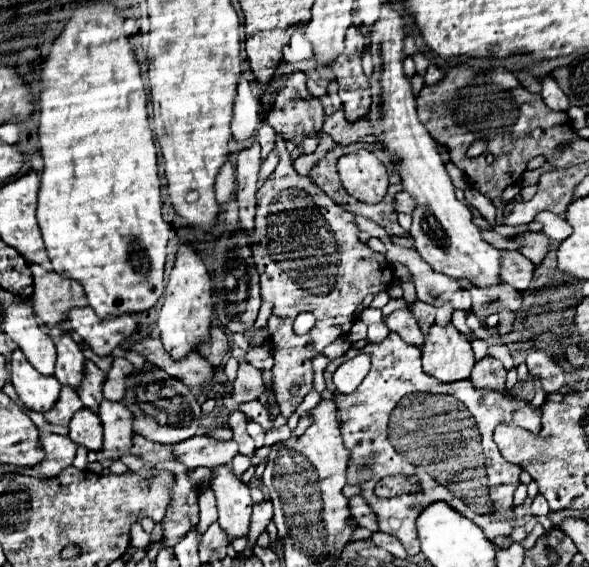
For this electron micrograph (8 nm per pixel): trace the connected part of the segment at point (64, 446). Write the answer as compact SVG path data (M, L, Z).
M40 434L40 446L46 454L46 458L32 468L26 468L28 474L36 478L52 478L62 468L70 466L76 454L76 444L66 436L54 436L54 434Z

